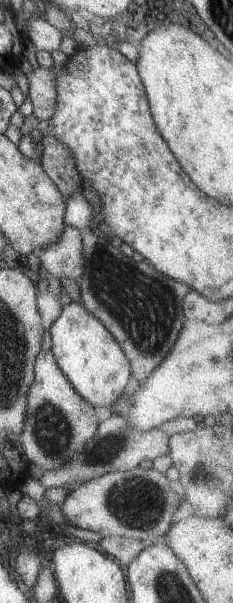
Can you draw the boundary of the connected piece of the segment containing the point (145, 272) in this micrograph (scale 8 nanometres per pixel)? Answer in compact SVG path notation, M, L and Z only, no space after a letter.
M83 181L81 185L84 198L94 210L91 230L80 230L83 235L84 273L77 285L82 303L115 337L130 362L131 375L138 384L143 384L173 348L186 322L185 313L166 281L156 281L158 277L152 277L159 272L152 264L138 263L126 257L118 247L112 247L108 237L98 232L102 214L100 198L88 181Z

